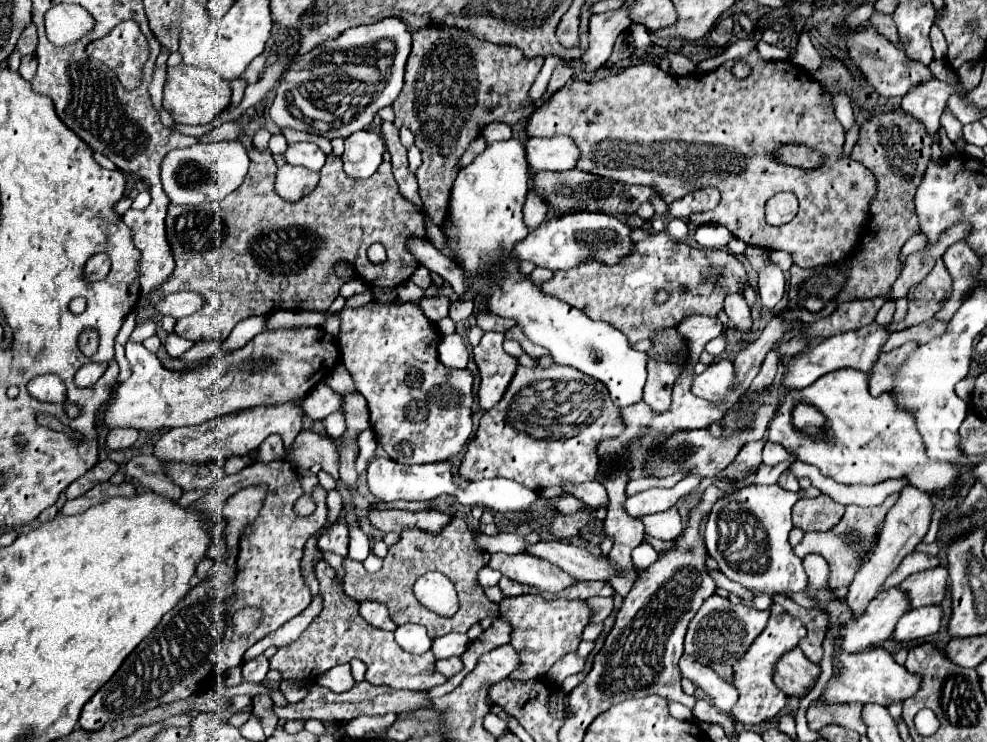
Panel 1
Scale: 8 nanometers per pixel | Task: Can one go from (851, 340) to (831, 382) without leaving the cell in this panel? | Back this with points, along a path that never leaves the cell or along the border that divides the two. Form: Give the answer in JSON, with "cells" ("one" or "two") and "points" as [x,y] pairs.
{"cells":"two","points":[[787,390],[808,387],[808,385],[812,385],[814,381],[823,377],[826,373],[831,373],[838,369],[854,368],[865,372],[871,371]]}

